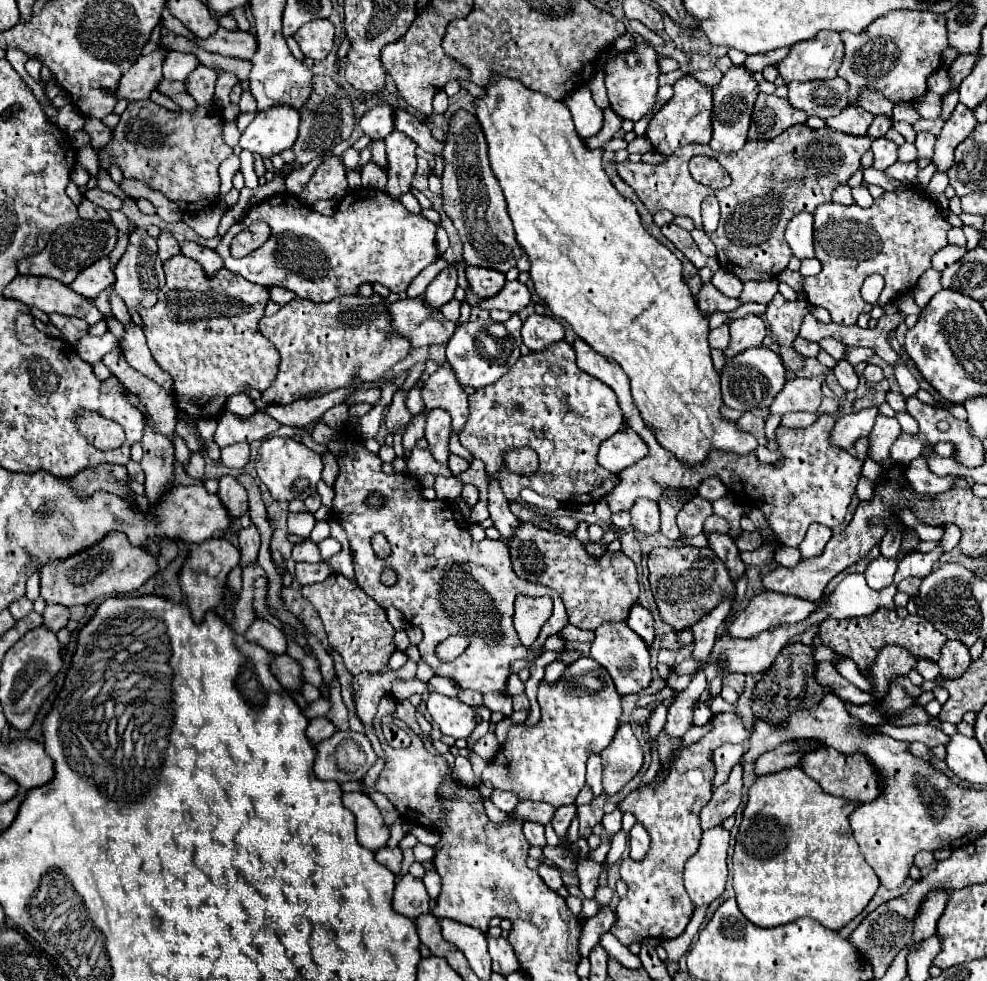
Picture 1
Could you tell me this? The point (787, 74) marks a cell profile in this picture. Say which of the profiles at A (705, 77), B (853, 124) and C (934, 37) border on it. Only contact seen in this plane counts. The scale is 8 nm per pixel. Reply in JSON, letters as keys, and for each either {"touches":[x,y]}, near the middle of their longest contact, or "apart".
{"A":"apart","B":"apart","C":{"touches":[843,53]}}

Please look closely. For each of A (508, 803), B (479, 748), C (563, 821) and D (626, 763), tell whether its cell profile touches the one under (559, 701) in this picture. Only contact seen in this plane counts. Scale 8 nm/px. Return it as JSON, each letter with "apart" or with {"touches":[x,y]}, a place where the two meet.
{"A":{"touches":[511,792]},"B":{"touches":[494,754]},"C":{"touches":[565,805]},"D":{"touches":[611,739]}}

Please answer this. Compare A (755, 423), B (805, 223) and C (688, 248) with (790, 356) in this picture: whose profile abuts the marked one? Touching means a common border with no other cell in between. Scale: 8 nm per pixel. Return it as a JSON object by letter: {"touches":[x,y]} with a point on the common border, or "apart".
{"A":"apart","B":"apart","C":"apart"}

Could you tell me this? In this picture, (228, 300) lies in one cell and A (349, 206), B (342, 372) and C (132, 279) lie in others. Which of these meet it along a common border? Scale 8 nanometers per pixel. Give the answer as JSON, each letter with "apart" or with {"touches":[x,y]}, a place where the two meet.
{"A":{"touches":[245,278]},"B":{"touches":[275,348]},"C":{"touches":[159,289]}}

